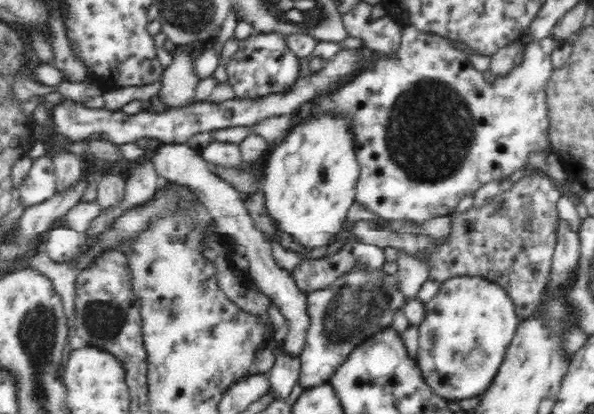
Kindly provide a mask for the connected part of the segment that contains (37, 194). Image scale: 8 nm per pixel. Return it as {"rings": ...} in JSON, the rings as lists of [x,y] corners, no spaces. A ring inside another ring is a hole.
{"rings":[[[51,154],[33,159],[25,179],[19,183],[19,204],[25,208],[39,205],[56,193],[56,179]]]}

